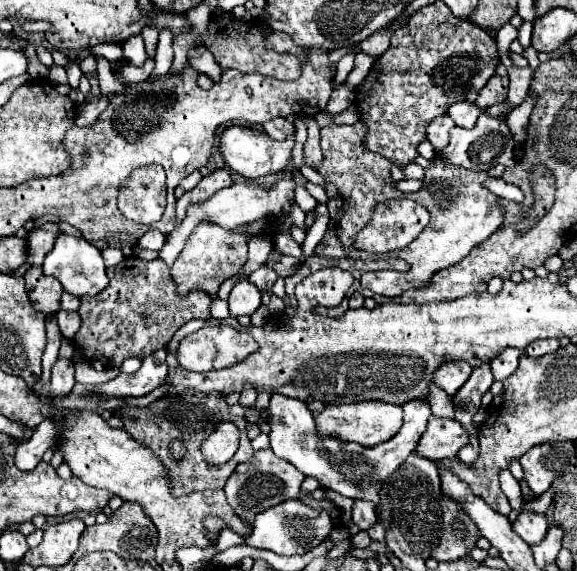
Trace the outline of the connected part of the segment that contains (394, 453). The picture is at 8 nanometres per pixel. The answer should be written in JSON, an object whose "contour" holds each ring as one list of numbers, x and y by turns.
{"contour":[[272,394,270,398,270,448,276,456,290,460,302,474,312,476,320,482,322,488,334,490,352,500,368,500,374,504,378,512,378,492,384,480,406,460,406,456,416,448,422,432,426,430,426,422,430,418,430,400,410,400,404,406,404,426,400,432,374,448,366,448,362,444,338,440,336,436,322,436,316,428,312,412,306,408,302,400,294,400,288,396]]}

